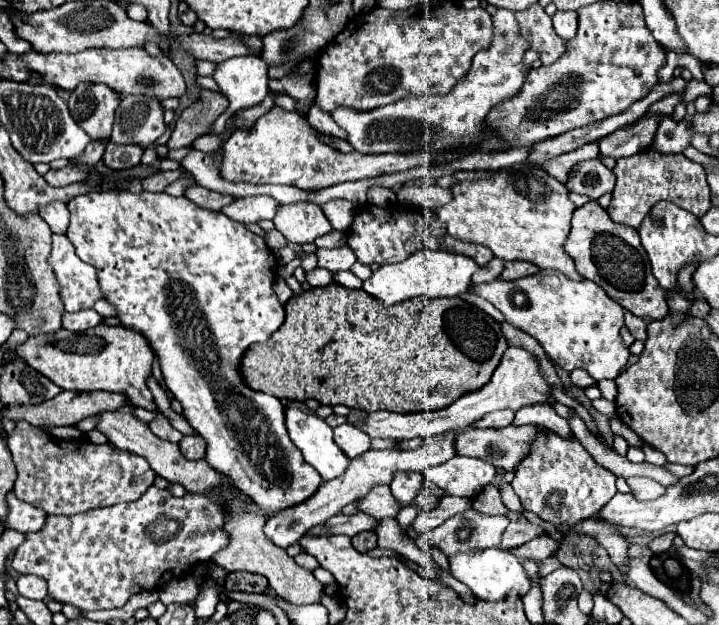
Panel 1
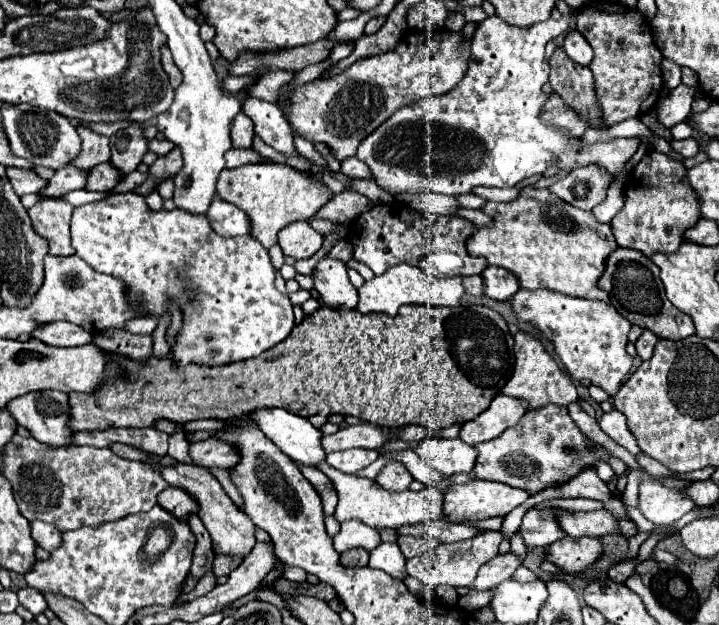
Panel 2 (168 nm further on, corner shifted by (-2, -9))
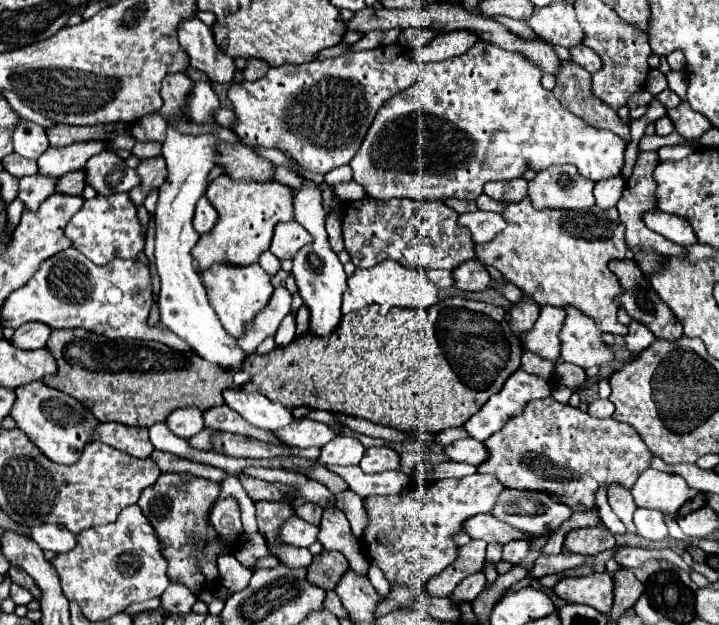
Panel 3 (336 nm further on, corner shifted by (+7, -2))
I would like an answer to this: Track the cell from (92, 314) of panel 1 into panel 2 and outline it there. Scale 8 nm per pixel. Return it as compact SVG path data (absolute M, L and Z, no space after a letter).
M51 322L45 324L37 330L33 330L31 334L33 338L49 344L49 346L81 346L81 344L89 344L93 340L93 336L69 322Z

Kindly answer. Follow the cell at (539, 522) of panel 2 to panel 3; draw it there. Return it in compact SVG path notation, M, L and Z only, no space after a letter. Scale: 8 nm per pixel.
M528 537L510 541L502 549L502 559L508 561L508 563L512 563L512 565L518 565L526 557L526 553L530 553L530 547L532 547L532 541Z

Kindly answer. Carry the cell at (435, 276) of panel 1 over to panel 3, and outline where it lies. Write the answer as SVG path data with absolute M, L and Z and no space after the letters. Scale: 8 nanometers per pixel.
M386 259L374 267L368 269L356 269L352 277L348 277L348 289L344 293L342 313L358 311L366 305L380 305L382 313L386 313L390 307L420 307L428 309L430 305L438 303L438 287L422 275L418 267L400 265L392 259Z

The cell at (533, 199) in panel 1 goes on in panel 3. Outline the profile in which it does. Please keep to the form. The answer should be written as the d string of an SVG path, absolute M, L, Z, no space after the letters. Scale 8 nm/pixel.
M524 197L518 203L508 203L502 211L502 217L506 221L506 229L498 233L488 243L478 243L474 247L476 257L494 269L498 269L504 279L514 283L522 293L528 293L538 305L576 305L580 311L588 313L590 317L596 317L600 321L600 329L616 335L624 335L628 331L626 325L618 323L616 313L618 305L614 297L620 293L620 283L616 281L614 273L608 269L610 259L624 259L628 257L628 247L624 241L624 225L618 221L616 209L534 209L532 201Z

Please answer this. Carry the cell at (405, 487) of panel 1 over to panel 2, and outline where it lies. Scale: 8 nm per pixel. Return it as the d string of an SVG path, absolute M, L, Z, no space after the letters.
M387 462L383 470L377 474L377 484L381 484L385 490L399 492L407 490L409 484L413 482L413 476L407 472L407 468L401 462Z

